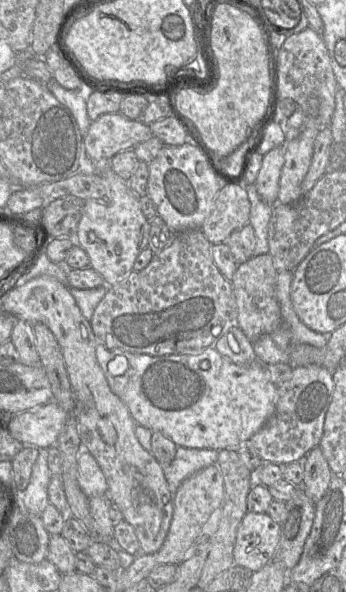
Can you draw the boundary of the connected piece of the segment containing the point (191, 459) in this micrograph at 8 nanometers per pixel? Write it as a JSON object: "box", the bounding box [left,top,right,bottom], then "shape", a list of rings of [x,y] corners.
{"box":[163,446,218,495],"shape":[[[177,446],[173,461],[163,466],[167,485],[172,495],[176,494],[185,479],[210,465],[217,464],[218,453],[218,450]]]}

